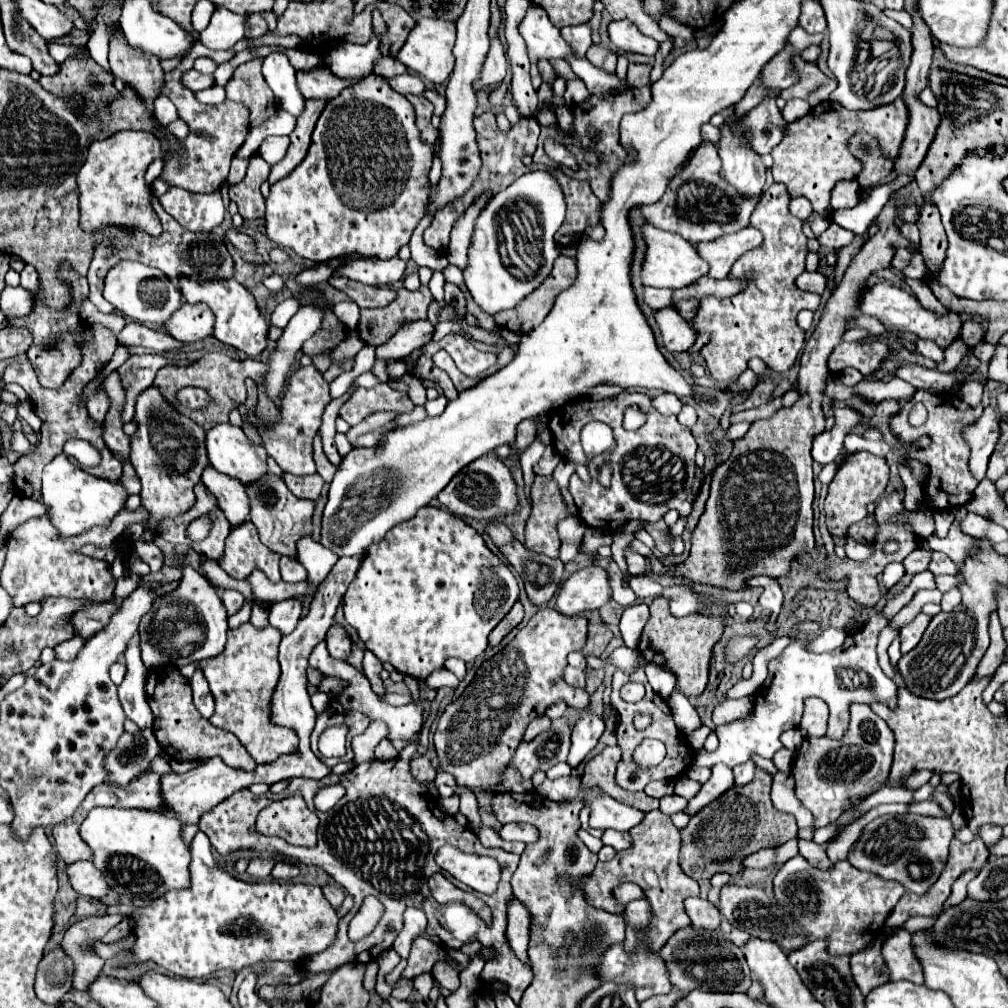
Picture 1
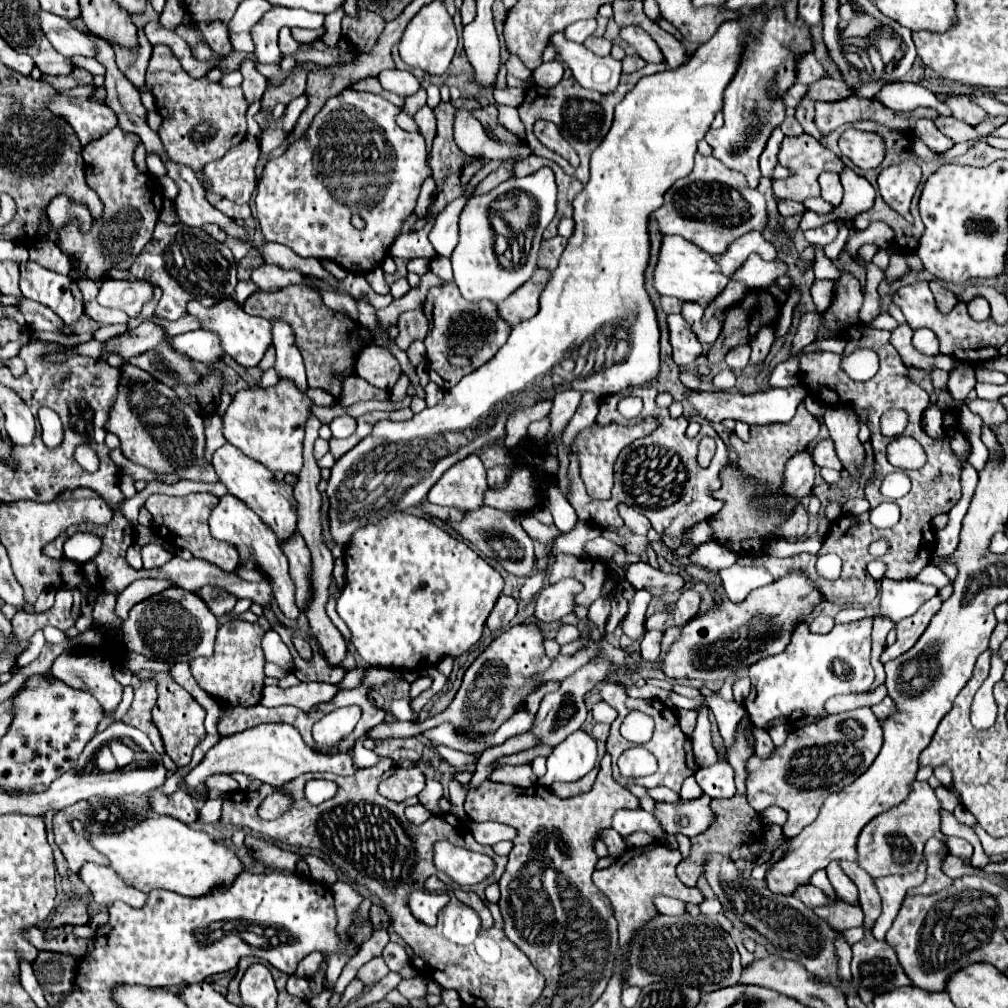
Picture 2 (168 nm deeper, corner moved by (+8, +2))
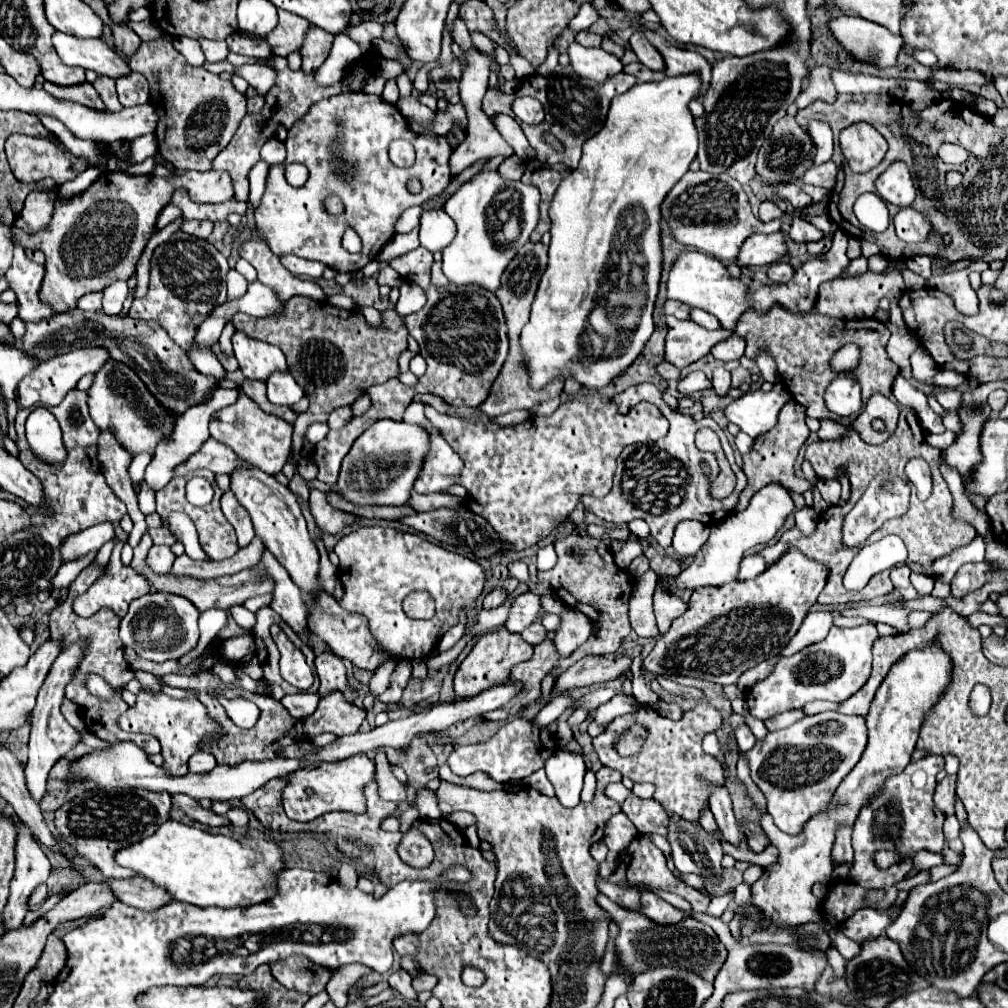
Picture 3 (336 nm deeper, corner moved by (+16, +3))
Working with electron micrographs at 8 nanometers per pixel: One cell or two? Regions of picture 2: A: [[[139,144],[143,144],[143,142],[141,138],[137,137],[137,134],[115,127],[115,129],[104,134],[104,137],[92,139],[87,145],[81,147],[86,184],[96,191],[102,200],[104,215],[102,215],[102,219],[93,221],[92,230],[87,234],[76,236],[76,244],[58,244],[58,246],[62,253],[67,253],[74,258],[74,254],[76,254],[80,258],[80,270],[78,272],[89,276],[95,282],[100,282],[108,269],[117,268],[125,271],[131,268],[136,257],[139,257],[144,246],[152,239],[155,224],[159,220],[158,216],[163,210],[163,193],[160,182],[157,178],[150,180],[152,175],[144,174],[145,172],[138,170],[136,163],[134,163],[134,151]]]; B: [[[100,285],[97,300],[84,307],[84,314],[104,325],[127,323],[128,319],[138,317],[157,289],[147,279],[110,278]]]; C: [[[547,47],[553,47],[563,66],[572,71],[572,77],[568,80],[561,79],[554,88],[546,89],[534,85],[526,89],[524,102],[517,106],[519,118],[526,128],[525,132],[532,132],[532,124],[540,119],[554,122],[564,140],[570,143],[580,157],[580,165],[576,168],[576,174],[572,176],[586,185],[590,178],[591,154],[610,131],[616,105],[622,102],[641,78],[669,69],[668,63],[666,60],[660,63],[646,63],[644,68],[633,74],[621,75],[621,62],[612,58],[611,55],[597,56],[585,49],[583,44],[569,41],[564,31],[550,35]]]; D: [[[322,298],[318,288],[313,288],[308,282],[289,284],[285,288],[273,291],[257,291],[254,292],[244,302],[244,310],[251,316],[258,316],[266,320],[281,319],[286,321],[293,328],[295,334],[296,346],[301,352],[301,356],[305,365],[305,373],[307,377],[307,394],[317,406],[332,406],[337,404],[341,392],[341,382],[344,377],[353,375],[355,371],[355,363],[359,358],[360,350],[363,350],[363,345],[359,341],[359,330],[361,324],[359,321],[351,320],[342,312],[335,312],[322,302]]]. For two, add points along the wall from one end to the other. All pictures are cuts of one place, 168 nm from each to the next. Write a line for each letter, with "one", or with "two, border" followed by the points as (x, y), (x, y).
A: one
B: two, border (97, 300), (104, 307), (117, 307), (121, 309), (129, 318)
C: two, border (621, 75), (618, 85), (609, 93), (600, 93), (586, 89), (572, 77)
D: two, border (309, 389), (314, 387), (327, 389), (337, 400)

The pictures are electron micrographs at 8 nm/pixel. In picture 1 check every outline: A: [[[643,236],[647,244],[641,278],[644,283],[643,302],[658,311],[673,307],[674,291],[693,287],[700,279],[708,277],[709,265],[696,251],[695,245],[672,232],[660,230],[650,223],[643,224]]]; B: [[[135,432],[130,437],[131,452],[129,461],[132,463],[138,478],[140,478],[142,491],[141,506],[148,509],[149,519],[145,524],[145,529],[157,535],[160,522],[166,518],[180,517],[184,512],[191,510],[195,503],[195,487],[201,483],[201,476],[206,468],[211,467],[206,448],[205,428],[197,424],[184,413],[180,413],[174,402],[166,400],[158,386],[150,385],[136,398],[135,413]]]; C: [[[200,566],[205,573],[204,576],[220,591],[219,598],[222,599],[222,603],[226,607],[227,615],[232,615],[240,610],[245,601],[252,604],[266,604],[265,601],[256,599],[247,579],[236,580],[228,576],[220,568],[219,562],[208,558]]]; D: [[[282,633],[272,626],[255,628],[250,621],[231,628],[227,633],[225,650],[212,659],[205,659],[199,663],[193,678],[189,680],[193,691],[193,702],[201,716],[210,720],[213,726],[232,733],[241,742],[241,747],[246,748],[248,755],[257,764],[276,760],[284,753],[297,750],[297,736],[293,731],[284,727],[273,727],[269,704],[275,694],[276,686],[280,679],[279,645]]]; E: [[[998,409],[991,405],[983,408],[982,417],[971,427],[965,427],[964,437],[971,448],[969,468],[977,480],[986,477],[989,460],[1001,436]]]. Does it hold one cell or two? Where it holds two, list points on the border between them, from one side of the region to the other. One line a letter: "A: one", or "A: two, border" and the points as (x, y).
A: two, border (645, 287), (668, 288), (673, 291)
B: one
C: two, border (219, 590), (225, 588), (236, 589), (245, 600)
D: two, border (199, 668), (205, 677), (214, 701), (214, 710), (210, 718)
E: one

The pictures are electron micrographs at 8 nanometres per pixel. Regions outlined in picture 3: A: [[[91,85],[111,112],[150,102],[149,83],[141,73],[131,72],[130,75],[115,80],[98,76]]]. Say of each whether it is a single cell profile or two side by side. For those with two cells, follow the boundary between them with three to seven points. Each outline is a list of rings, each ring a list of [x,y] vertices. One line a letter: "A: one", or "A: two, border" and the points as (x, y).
A: two, border (115, 80), (116, 94), (122, 108)

